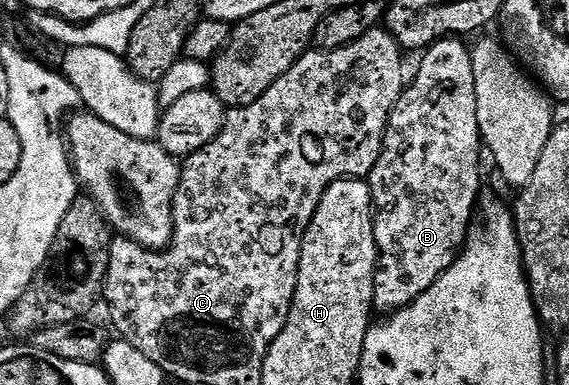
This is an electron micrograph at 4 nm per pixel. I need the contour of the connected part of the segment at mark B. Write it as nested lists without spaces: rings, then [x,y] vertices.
[[[445,37],[421,54],[418,78],[403,88],[402,97],[386,124],[382,154],[368,178],[375,207],[374,234],[378,248],[378,268],[374,271],[374,309],[382,315],[397,313],[406,305],[411,305],[458,258],[472,228],[470,216],[473,213],[475,216],[483,192],[484,146],[476,115],[472,59],[470,49],[464,42],[456,37]]]

